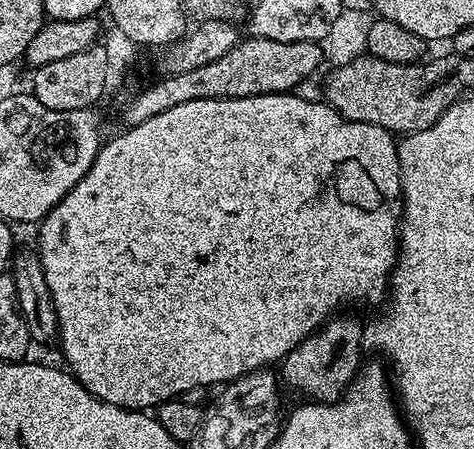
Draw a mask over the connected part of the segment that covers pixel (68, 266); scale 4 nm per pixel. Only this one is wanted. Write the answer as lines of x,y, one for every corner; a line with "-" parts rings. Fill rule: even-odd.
296,92
257,94
254,97
240,97
239,99
195,99
191,103
179,103
179,107
171,107
171,111
163,111
163,115
155,115
155,119
147,119
138,125
128,126
118,137
113,137
104,142
100,151
95,155
87,175
55,203
55,207
39,223
41,229
41,249
39,256
43,263
43,271
47,275
47,287
51,287
51,295
55,303
57,316
57,331
59,346
65,356
64,364
68,372
77,378
77,382
91,395
100,401
112,405
120,405
122,409
136,409
149,411
154,407
180,398
181,393
190,391
191,388
210,387
209,385
224,386
244,373
254,373
257,369
264,369
274,363
285,360
287,354
297,344
308,337
310,333
317,332
330,317
338,312
340,305
349,305
352,301
361,301
366,297
369,301
377,301
386,296
389,287
389,276
393,273
393,265
397,261
399,252
399,230
401,227
401,168
397,154
397,141
394,134
388,133
383,127
375,127
371,123
348,121
343,114
332,109
324,100
308,101
305,97
296,97

